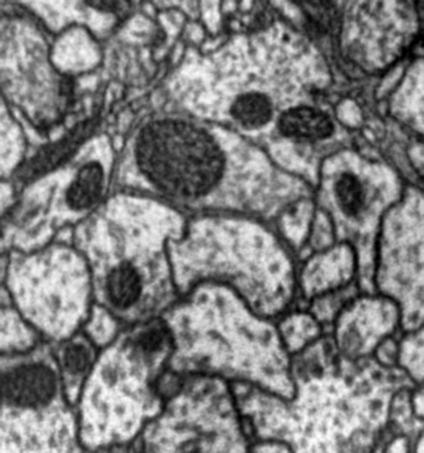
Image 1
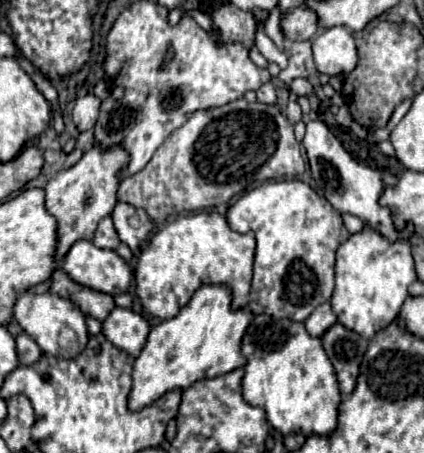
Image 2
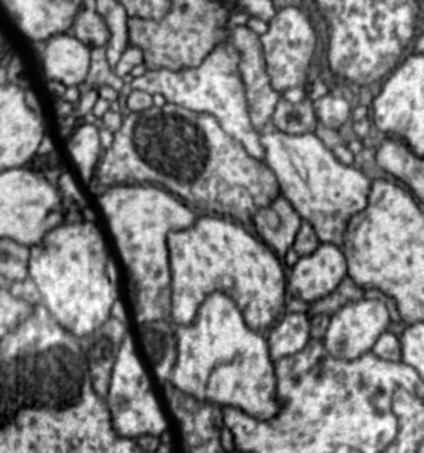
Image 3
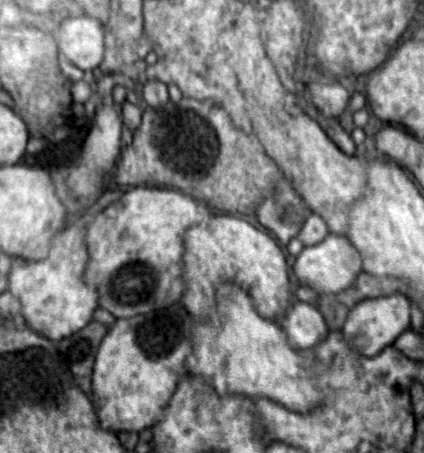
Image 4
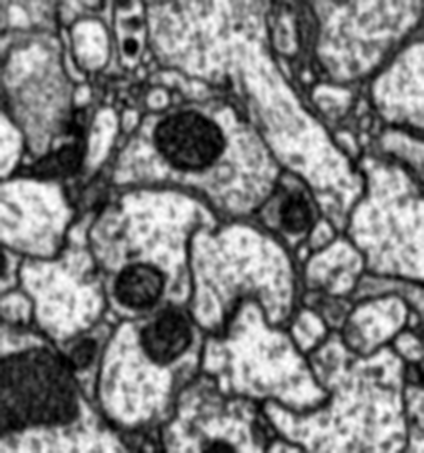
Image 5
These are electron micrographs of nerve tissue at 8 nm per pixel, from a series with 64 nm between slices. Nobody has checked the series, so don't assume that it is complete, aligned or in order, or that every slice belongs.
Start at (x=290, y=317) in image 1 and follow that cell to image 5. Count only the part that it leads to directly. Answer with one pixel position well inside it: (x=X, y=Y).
(x=309, y=331)

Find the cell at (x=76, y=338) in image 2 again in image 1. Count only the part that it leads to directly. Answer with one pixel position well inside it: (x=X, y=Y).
(x=373, y=319)

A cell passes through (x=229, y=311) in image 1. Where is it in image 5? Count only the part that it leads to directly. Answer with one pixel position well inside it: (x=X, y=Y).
(x=253, y=361)

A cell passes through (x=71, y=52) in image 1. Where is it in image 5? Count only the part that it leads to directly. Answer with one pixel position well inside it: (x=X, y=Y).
(x=91, y=42)

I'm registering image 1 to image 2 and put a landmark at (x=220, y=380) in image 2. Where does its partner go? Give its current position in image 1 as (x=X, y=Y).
(x=196, y=381)

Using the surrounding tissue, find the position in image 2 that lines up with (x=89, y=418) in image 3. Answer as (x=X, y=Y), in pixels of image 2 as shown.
(x=355, y=416)

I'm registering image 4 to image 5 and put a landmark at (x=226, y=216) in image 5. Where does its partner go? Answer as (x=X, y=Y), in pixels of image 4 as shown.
(x=222, y=213)

